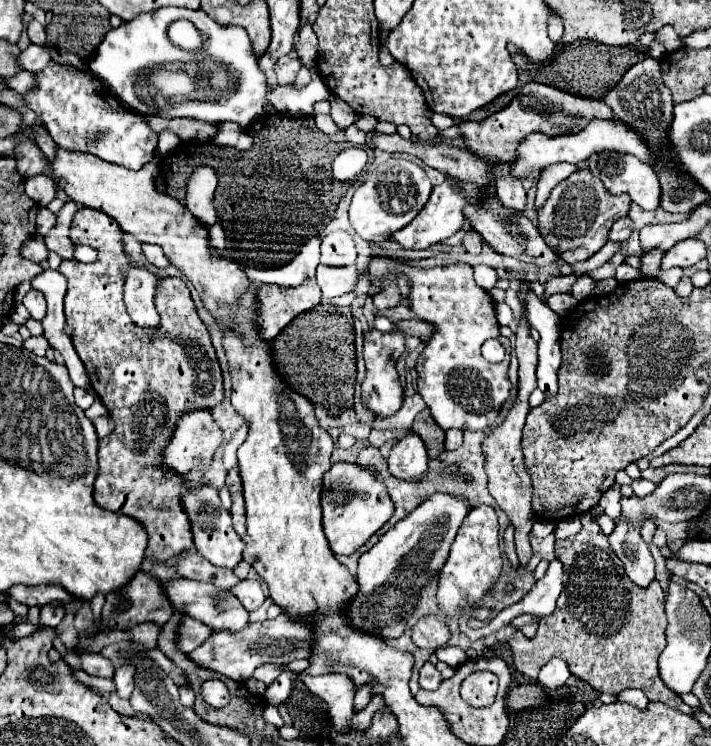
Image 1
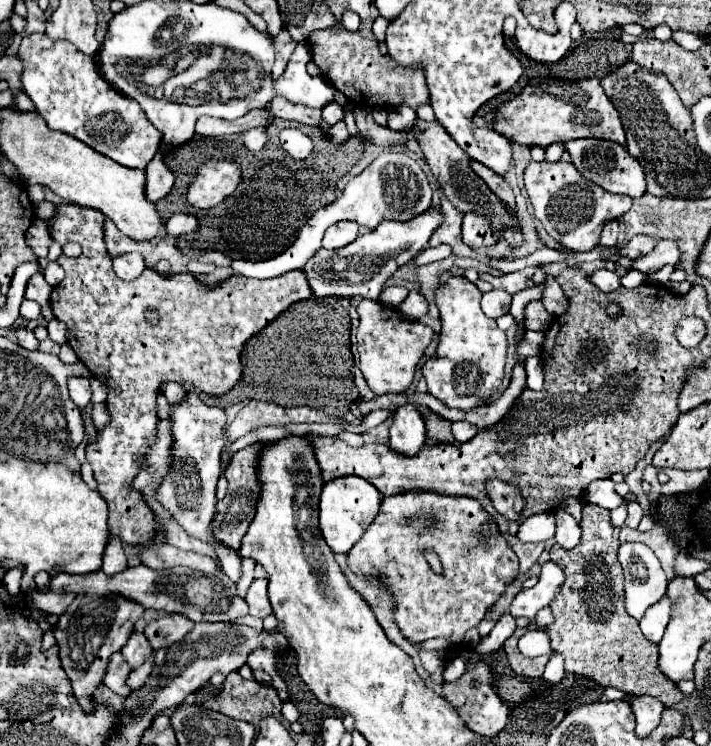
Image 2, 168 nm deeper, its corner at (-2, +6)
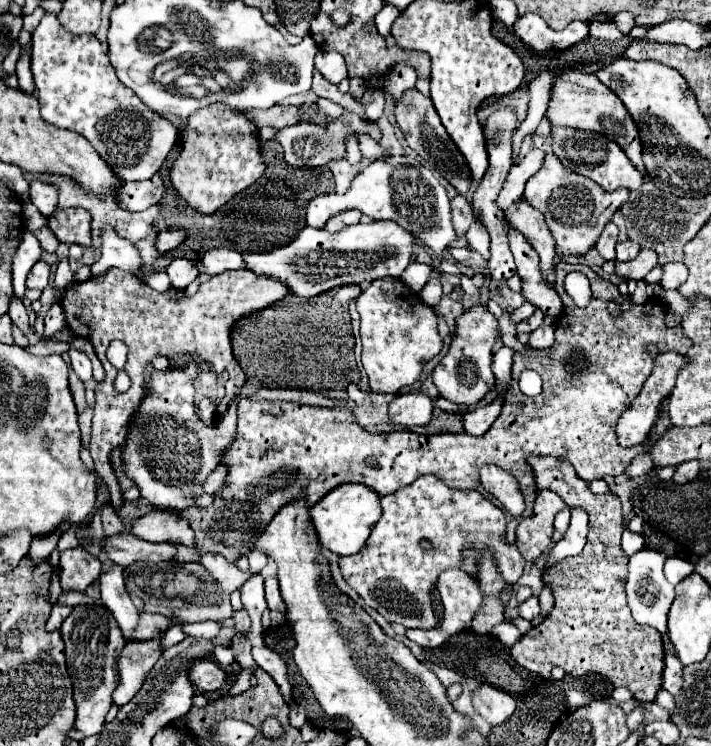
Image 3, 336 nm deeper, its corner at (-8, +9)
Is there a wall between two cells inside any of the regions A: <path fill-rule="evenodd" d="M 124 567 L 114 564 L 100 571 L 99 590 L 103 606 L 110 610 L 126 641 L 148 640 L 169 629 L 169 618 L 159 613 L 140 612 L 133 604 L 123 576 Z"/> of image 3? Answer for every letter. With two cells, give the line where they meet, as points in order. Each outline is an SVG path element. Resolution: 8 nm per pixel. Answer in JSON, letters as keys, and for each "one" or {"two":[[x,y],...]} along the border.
{"A":{"two":[[139,611],[137,622],[130,634],[133,639]]}}

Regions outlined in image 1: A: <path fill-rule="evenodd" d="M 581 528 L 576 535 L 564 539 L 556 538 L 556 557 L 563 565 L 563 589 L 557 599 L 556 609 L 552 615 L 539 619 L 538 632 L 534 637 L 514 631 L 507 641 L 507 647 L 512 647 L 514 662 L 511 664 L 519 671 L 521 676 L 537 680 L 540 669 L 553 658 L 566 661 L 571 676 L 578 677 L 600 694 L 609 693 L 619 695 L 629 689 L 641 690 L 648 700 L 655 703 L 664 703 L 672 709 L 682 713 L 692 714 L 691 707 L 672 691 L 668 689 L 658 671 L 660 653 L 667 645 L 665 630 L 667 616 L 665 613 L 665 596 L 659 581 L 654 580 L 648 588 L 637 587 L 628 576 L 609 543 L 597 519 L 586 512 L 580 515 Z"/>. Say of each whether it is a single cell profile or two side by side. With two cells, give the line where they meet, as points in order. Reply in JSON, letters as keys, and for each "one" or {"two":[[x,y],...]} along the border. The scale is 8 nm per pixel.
{"A":"one"}

